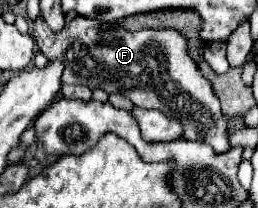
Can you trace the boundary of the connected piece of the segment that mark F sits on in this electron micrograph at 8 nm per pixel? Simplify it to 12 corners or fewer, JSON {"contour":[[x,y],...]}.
{"contour":[[76,17],[32,37],[64,83],[122,93],[226,153],[228,117],[178,29]]}

